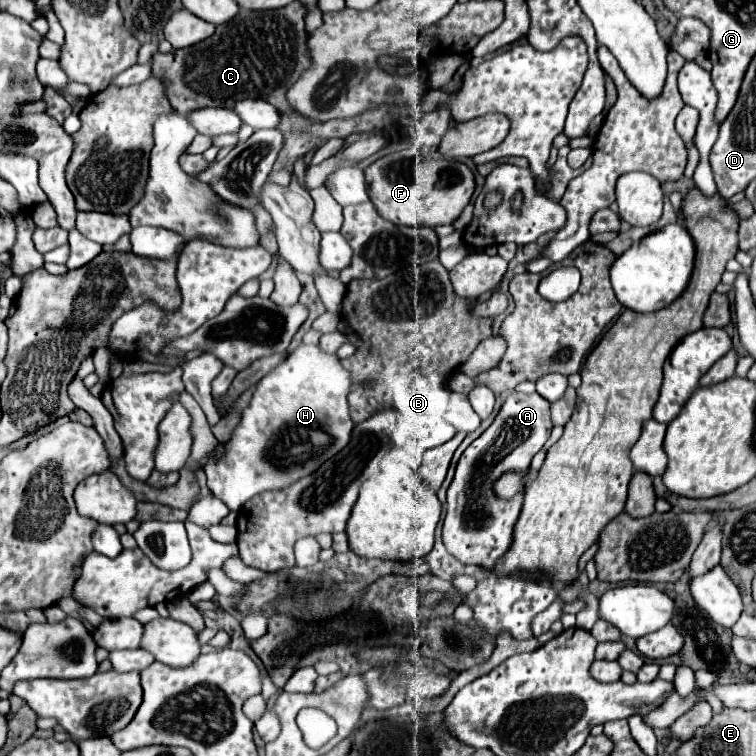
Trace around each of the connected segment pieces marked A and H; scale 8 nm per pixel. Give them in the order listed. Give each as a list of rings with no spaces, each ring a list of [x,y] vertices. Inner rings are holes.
[[[512,392],[492,426],[464,450],[448,488],[448,510],[442,528],[444,546],[454,558],[460,558],[464,564],[490,568],[496,566],[496,562],[510,550],[514,526],[524,502],[524,490],[512,498],[500,498],[494,492],[494,484],[506,472],[524,474],[530,468],[534,454],[548,440],[550,430],[550,404],[536,392]]]
[[[300,344],[256,384],[250,406],[242,412],[224,456],[204,466],[212,494],[236,512],[250,498],[268,490],[284,490],[316,472],[350,442],[354,428],[346,400],[350,388],[352,376],[336,354]]]

